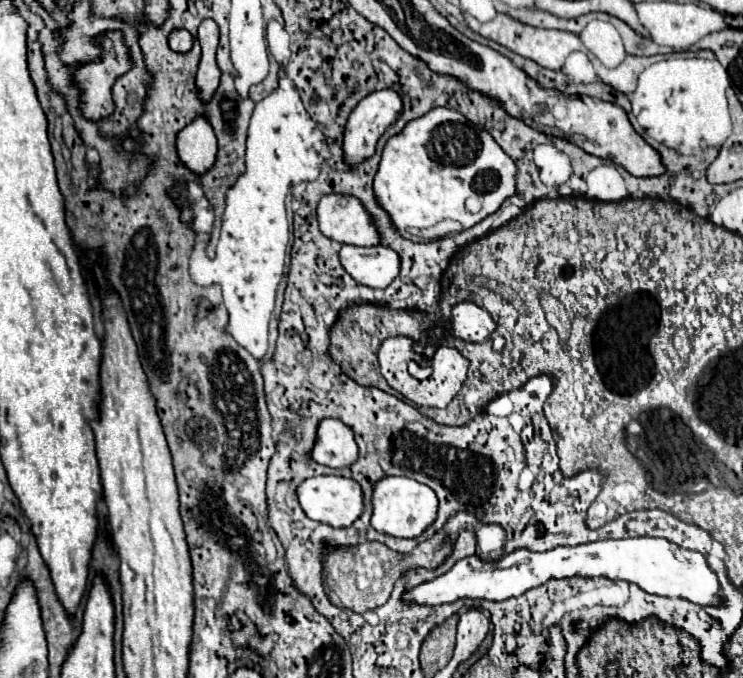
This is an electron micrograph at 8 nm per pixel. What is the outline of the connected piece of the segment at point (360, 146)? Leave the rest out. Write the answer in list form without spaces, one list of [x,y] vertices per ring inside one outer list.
[[[386,88],[386,90],[378,90],[368,94],[350,114],[348,118],[348,130],[344,132],[344,154],[346,154],[346,162],[348,164],[358,164],[366,158],[370,158],[374,154],[376,142],[380,140],[380,136],[398,120],[398,116],[402,114],[402,98],[398,96],[398,92]]]

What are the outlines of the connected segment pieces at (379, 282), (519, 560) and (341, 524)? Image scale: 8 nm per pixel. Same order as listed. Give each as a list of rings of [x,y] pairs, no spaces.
[[[342,246],[340,262],[346,272],[370,288],[386,288],[400,272],[400,256],[386,246]]]
[[[624,538],[624,540],[598,540],[578,546],[558,546],[546,552],[532,552],[526,548],[504,554],[500,560],[486,562],[478,556],[468,556],[458,560],[446,574],[408,590],[402,598],[416,604],[446,604],[458,598],[484,598],[484,600],[508,600],[528,592],[530,588],[542,586],[550,578],[610,578],[634,582],[648,594],[668,596],[668,598],[686,598],[696,604],[718,604],[720,602],[720,584],[712,568],[706,564],[700,552],[680,548],[664,538]]]
[[[312,476],[308,480],[304,480],[298,490],[298,502],[302,506],[302,510],[306,512],[306,516],[310,520],[322,522],[322,524],[330,524],[334,528],[348,528],[352,526],[364,512],[364,496],[362,496],[362,488],[356,480],[350,478],[342,478],[342,476]]]

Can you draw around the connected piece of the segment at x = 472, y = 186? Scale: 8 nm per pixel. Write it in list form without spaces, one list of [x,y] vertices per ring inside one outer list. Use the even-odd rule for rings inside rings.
[[[434,108],[388,140],[374,178],[376,200],[392,216],[396,230],[414,242],[424,242],[414,230],[442,220],[458,220],[470,228],[494,214],[516,192],[516,164],[500,144],[460,112]]]

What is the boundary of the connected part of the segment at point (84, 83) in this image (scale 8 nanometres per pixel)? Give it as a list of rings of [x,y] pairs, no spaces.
[[[108,32],[104,38],[102,38],[102,48],[104,48],[104,58],[102,62],[96,62],[96,64],[88,64],[88,66],[82,66],[78,72],[76,72],[76,82],[78,86],[84,90],[84,96],[82,96],[82,114],[90,120],[100,120],[104,116],[110,116],[112,110],[114,110],[114,102],[112,102],[112,84],[118,76],[122,76],[124,72],[130,70],[130,56],[128,56],[128,48],[124,46],[122,42],[122,34],[120,32]]]

